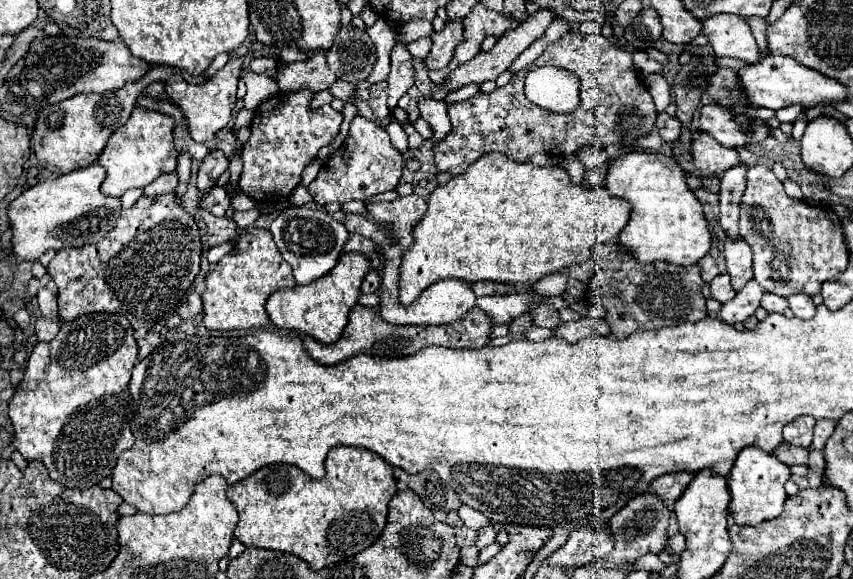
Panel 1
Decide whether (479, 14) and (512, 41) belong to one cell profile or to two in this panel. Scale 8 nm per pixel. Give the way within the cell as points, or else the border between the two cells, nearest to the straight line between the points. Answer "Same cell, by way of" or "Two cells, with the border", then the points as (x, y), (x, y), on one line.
Two cells, with the border (497, 39), (502, 38), (507, 32), (510, 32), (511, 30), (518, 28), (522, 24), (522, 22)

